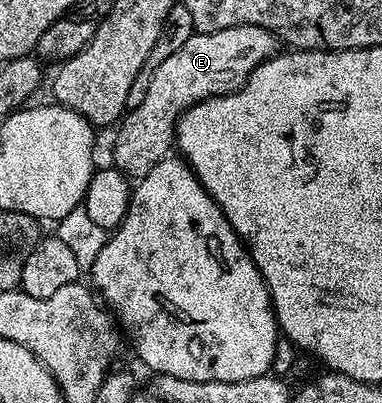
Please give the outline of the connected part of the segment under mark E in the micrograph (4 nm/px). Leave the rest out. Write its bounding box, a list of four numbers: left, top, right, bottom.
[114,26,276,180]

